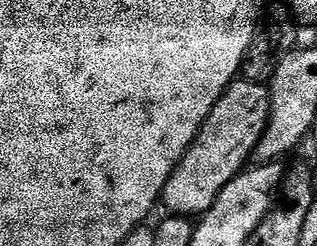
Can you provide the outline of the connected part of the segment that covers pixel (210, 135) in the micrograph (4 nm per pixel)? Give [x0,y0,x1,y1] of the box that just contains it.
[162,80,269,220]

